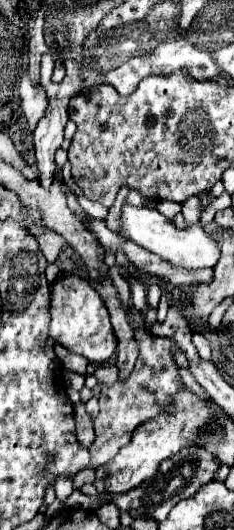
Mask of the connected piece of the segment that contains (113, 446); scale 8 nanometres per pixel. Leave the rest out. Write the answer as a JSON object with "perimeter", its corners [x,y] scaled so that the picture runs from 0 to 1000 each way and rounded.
{"perimeter":[[[577,623],[577,638],[594,649],[594,683],[568,698],[568,706],[534,721],[491,721],[483,728],[432,728],[423,743],[423,781],[406,789],[406,838],[380,845],[389,857],[389,887],[415,887],[423,879],[457,875],[526,838],[560,830],[568,808],[585,808],[603,796],[645,792],[688,774],[739,774],[739,743],[765,736],[765,702],[756,687],[731,672],[731,660],[748,649],[722,638],[654,634],[628,623]]]}

